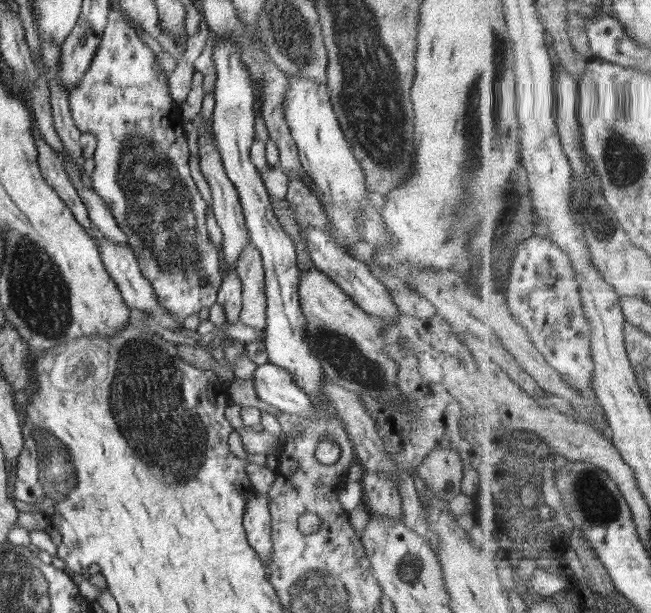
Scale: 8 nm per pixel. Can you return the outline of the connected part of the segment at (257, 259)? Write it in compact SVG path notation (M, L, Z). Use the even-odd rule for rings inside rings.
M248 241L239 254L235 270L242 283L243 305L239 320L255 329L264 330L266 322L266 295L263 262L255 244Z

